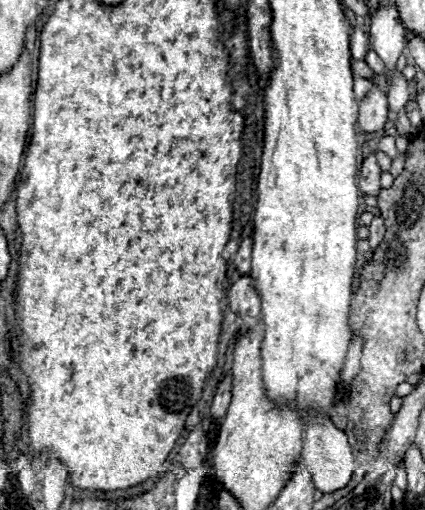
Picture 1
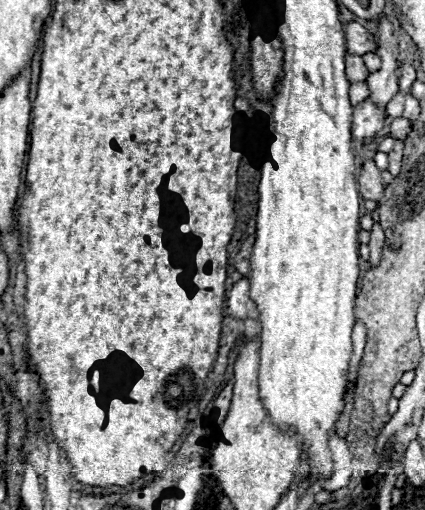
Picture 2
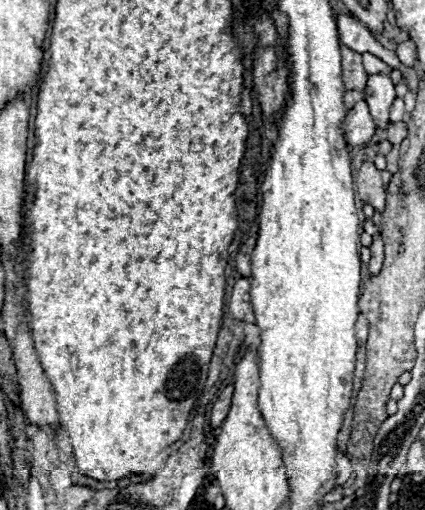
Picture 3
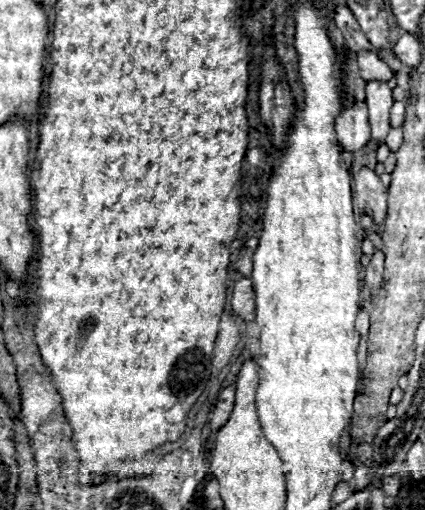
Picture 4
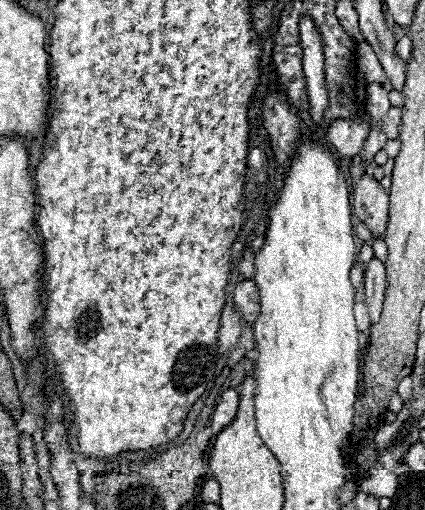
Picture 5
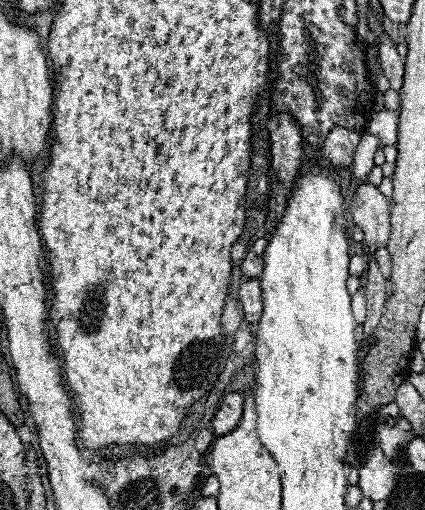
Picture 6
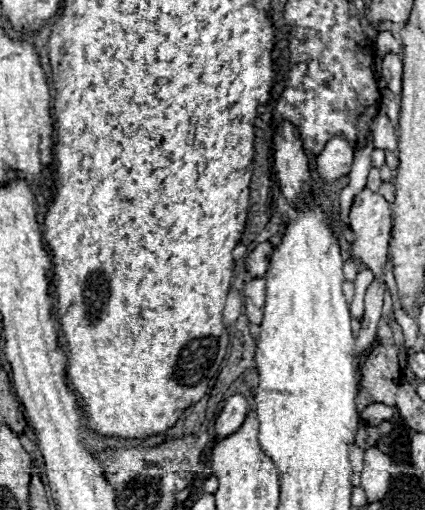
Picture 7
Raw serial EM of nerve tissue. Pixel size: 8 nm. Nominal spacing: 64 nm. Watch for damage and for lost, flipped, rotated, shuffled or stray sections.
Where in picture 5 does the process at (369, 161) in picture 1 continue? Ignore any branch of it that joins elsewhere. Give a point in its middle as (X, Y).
(371, 204)

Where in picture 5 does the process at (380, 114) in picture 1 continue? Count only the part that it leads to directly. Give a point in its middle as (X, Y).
(347, 136)

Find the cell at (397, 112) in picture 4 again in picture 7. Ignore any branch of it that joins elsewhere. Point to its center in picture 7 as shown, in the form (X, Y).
(383, 131)

